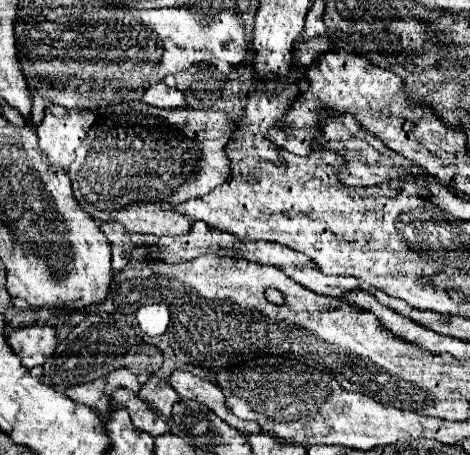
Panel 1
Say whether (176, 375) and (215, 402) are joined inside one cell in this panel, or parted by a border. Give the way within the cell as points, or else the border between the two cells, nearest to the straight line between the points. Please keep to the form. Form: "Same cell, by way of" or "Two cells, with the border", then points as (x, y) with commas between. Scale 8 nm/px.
Same cell, by way of (196, 386)

